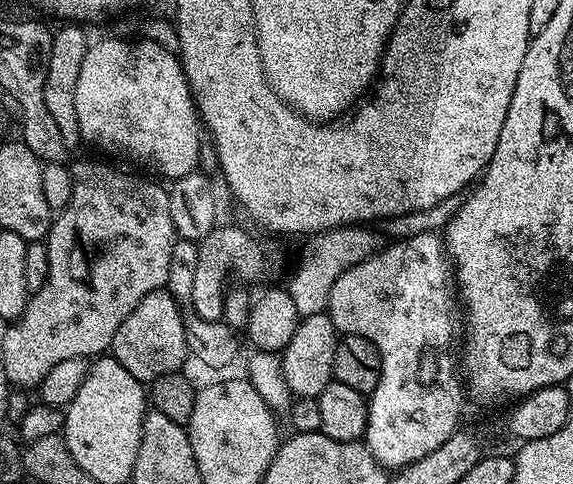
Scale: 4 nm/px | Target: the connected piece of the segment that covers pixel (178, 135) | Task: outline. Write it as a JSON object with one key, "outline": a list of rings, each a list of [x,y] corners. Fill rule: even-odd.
{"outline":[[[102,39],[87,46],[84,65],[80,65],[80,77],[76,81],[76,121],[80,121],[81,142],[91,143],[110,155],[123,155],[147,167],[142,168],[147,172],[155,171],[150,173],[173,181],[192,173],[199,166],[198,154],[202,151],[202,139],[198,136],[200,116],[182,71],[181,58],[153,39],[139,39],[139,43],[133,43],[130,39]]]}

